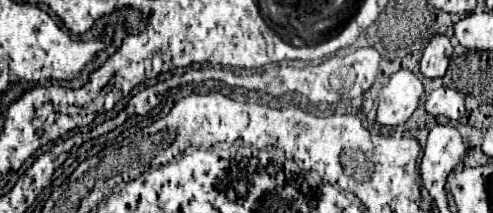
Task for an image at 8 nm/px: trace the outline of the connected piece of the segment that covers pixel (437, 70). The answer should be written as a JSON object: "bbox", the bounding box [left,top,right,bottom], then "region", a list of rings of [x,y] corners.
{"bbox":[421,34,453,78],"region":[[[443,34],[433,36],[421,56],[421,74],[425,78],[441,78],[449,66],[451,52],[453,52],[453,46],[447,36]]]}

